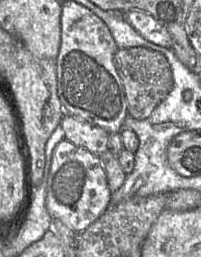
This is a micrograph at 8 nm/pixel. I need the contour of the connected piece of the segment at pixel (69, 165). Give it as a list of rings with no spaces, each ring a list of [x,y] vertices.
[[[63,139],[52,155],[46,207],[53,219],[62,221],[76,234],[86,230],[109,207],[111,191],[99,156]]]

